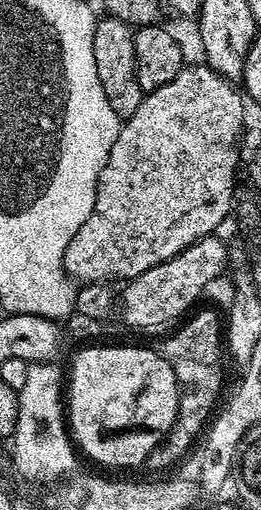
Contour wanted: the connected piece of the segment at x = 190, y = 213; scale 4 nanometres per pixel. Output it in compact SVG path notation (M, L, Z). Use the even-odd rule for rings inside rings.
M202 62L192 65L191 68L190 65L182 67L180 74L176 74L176 78L172 78L172 82L143 95L140 106L136 106L136 114L125 117L124 123L116 134L116 142L112 142L108 162L98 179L94 212L88 214L84 226L80 226L80 230L76 230L72 242L68 242L68 250L64 250L64 266L66 267L66 274L71 280L81 282L83 285L101 284L110 282L110 279L115 276L116 279L122 280L121 282L129 282L135 276L144 274L144 270L148 270L165 260L171 260L173 256L180 254L188 246L192 246L206 236L213 236L219 231L217 228L225 222L229 212L231 215L236 204L234 179L238 176L238 152L240 153L240 141L243 134L241 118L243 99L243 93L231 81L224 79L219 72L213 72Z

